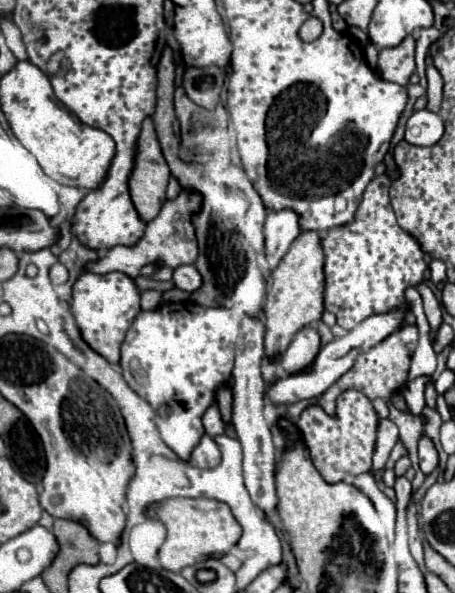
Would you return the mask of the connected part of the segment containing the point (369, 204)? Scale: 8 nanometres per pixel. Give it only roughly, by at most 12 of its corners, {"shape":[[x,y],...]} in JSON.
{"shape":[[386,175],[352,223],[322,235],[324,307],[342,329],[404,303],[424,281]]}

